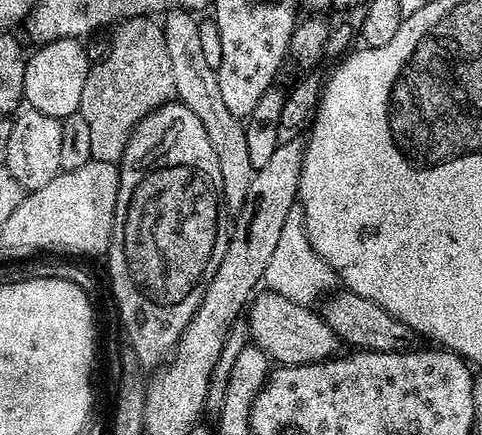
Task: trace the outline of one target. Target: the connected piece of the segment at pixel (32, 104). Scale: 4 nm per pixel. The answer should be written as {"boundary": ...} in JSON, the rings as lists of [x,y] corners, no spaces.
{"boundary":[[[59,37],[50,43],[33,48],[26,60],[26,83],[24,84],[24,100],[27,108],[42,111],[42,115],[69,117],[72,113],[79,113],[82,103],[82,87],[86,87],[86,79],[90,68],[88,53],[84,50],[85,42],[79,37]]]}

